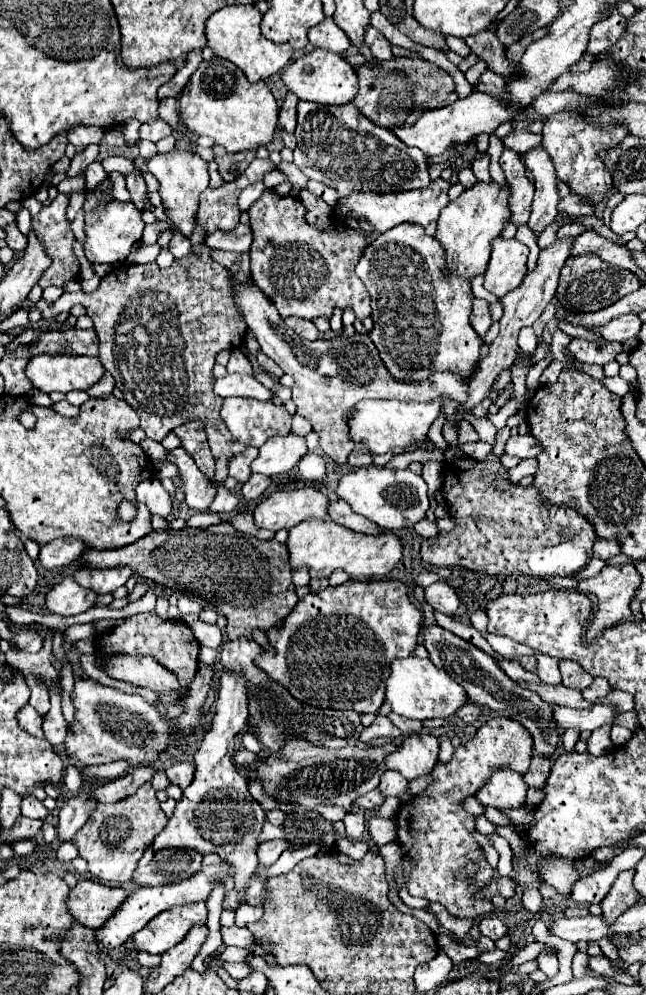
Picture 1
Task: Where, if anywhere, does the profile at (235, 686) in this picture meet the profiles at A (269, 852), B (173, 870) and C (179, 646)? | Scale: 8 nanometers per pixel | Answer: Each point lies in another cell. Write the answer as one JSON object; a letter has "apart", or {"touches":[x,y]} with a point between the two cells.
{"A":{"touches":[257,854]},"B":{"touches":[177,847]},"C":"apart"}

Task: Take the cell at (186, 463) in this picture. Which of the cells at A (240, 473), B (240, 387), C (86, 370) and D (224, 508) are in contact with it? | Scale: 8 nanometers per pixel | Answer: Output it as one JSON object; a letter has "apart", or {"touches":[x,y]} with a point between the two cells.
{"A":"apart","B":"apart","C":"apart","D":{"touches":[213,496]}}

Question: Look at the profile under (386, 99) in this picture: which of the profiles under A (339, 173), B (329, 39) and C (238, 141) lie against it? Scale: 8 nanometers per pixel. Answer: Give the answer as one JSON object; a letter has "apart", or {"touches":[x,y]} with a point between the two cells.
{"A":{"touches":[369,118]},"B":"apart","C":"apart"}

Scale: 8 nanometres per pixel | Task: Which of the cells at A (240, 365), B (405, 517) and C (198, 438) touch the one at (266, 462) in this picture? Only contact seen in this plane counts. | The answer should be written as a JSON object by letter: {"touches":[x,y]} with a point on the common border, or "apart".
{"A":"apart","B":"apart","C":"apart"}

